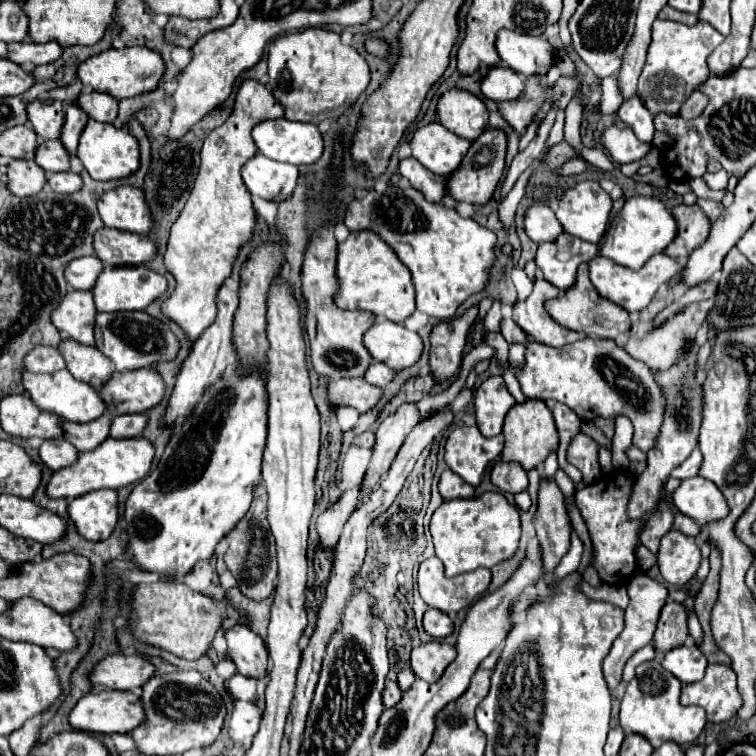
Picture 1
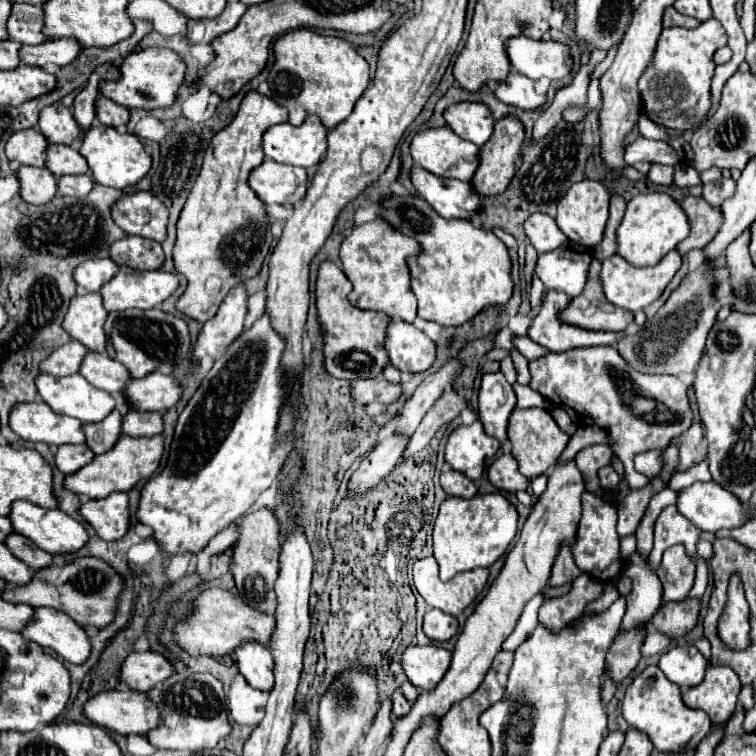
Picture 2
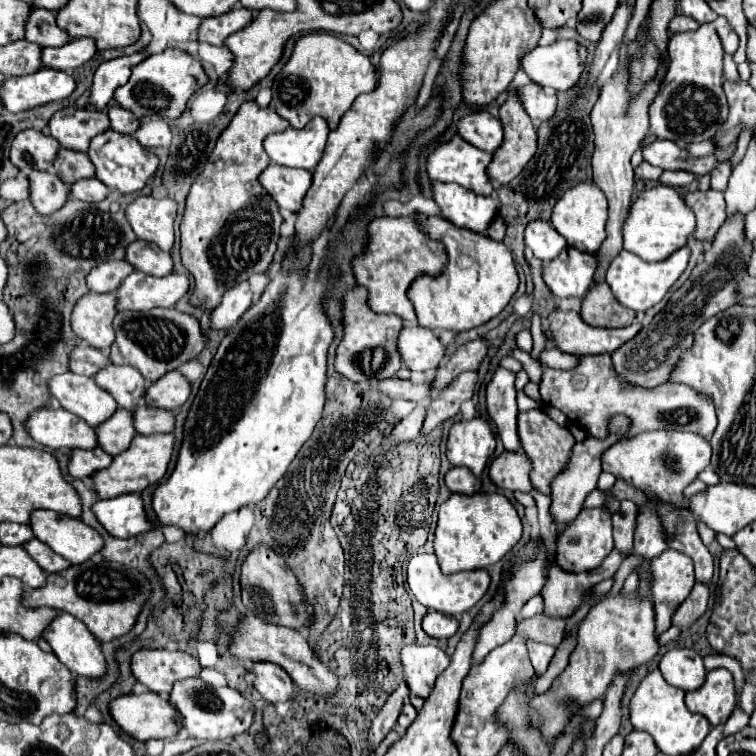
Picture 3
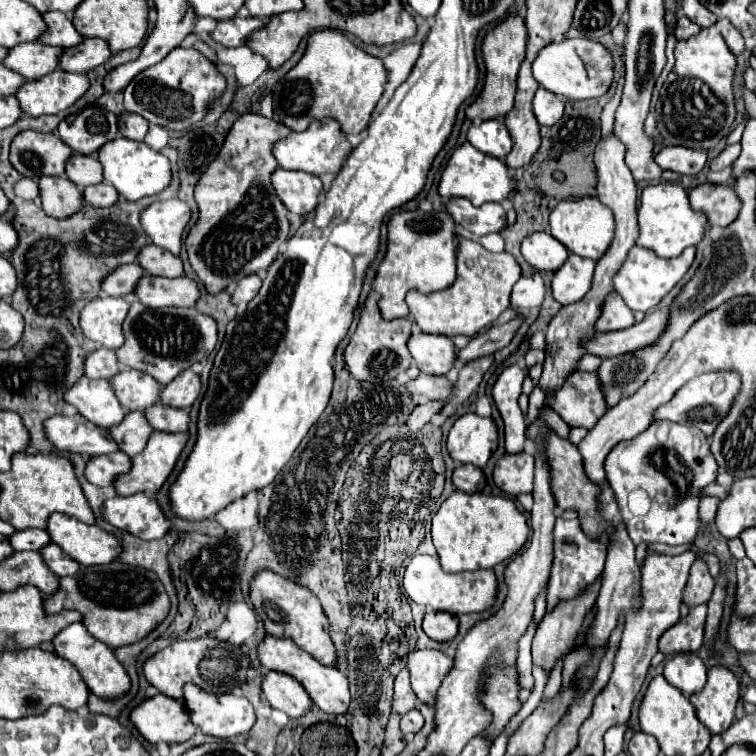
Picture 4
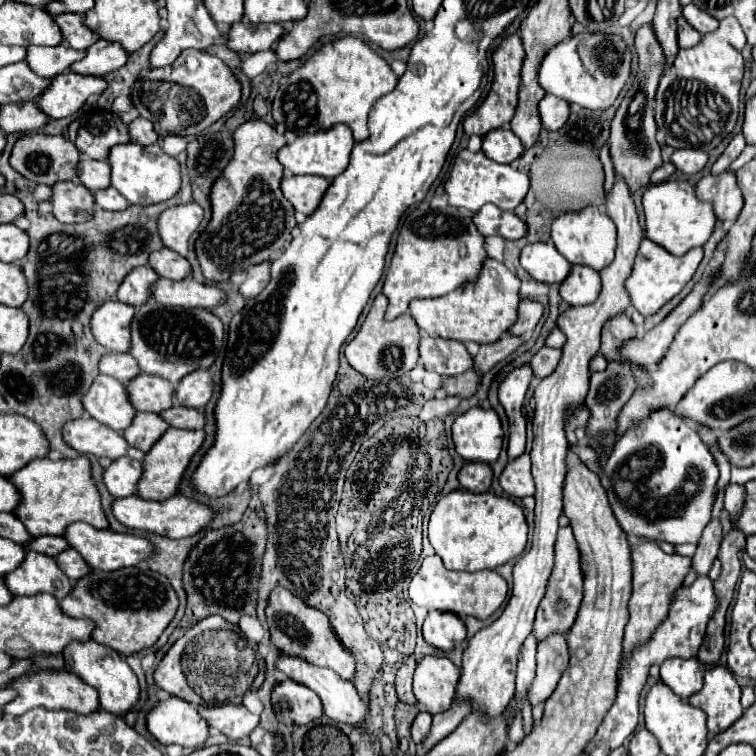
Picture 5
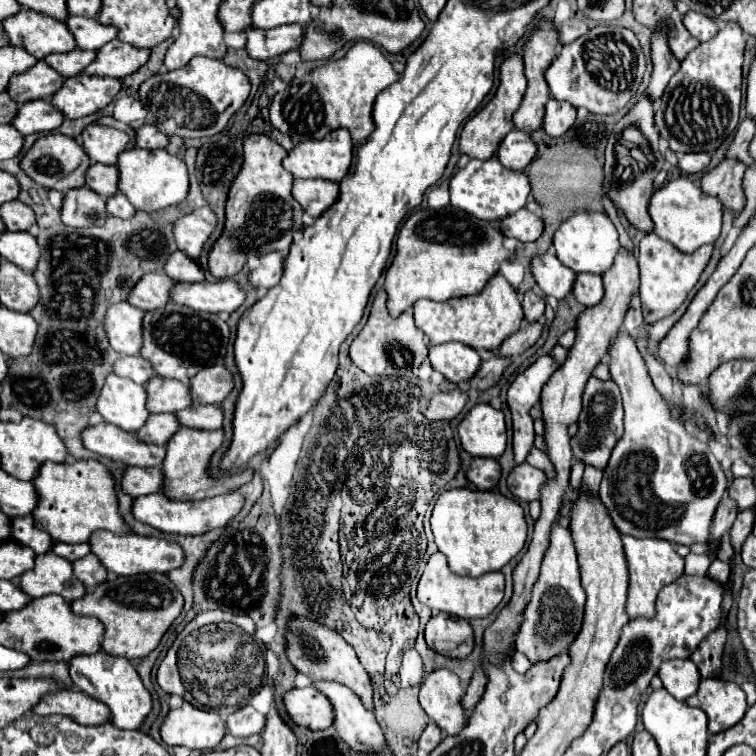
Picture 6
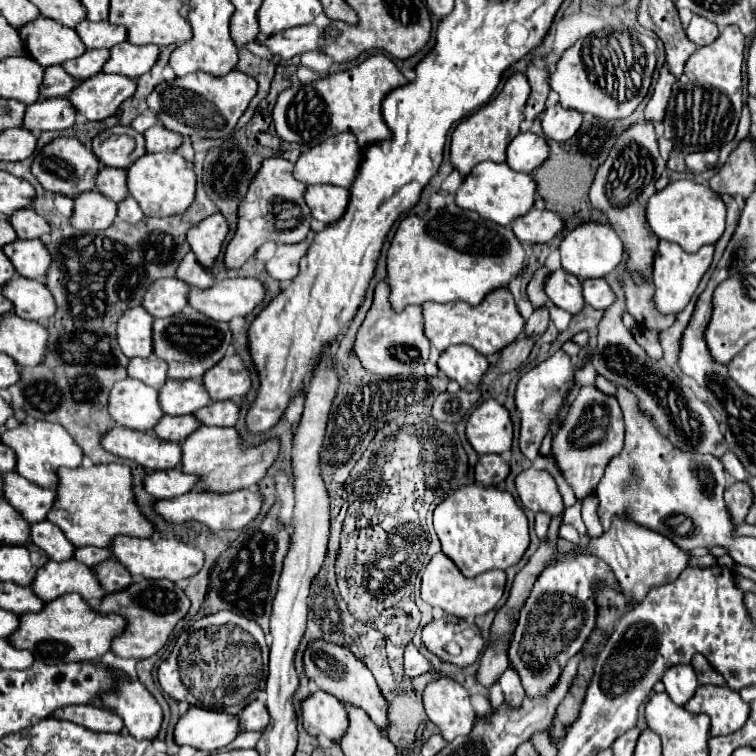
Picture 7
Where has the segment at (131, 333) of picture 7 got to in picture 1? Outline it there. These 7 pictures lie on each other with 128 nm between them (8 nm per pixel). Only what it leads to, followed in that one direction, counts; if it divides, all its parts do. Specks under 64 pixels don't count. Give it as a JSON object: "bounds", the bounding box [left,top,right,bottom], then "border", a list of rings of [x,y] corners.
{"bounds":[52,290,96,346],"border":[[[72,290],[68,292],[60,306],[52,312],[52,324],[60,332],[68,332],[80,344],[94,346],[94,318],[96,318],[96,304],[92,304],[92,292]]]}

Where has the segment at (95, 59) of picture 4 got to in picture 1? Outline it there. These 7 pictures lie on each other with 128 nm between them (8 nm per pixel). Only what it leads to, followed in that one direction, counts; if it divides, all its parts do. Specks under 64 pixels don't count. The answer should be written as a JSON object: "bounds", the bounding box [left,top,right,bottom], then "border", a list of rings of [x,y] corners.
{"bounds":[8,42,62,66],"border":[[[12,42],[8,44],[8,60],[24,66],[24,64],[50,64],[62,56],[62,46],[56,42],[36,44],[36,42]]]}

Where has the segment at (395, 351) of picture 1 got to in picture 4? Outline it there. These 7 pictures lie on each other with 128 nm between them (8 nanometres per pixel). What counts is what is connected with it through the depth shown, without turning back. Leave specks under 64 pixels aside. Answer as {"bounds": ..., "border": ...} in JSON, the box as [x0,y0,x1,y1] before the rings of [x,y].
{"bounds":[408,332,456,374],"border":[[[414,332],[408,340],[410,354],[424,374],[446,374],[456,364],[456,346],[448,336]]]}

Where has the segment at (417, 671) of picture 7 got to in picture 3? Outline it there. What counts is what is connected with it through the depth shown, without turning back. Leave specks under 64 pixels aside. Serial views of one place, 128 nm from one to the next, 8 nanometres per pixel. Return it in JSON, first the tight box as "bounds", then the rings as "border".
{"bounds":[368,682,408,752],"border":[[[402,682],[392,694],[390,698],[386,700],[384,708],[378,712],[378,716],[374,718],[372,726],[370,726],[370,732],[368,732],[368,744],[370,744],[370,750],[374,752],[376,746],[382,742],[382,738],[392,730],[392,726],[396,724],[398,716],[400,716],[400,710],[404,706],[404,700],[408,698],[408,686]]]}

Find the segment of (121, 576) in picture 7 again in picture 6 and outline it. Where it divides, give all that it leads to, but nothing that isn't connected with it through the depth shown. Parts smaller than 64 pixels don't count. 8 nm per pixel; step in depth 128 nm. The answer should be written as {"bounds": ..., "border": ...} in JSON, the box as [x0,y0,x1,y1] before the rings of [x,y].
{"bounds":[74,554,108,590],"border":[[[88,554],[86,558],[80,558],[74,562],[74,574],[80,578],[80,582],[86,584],[88,590],[96,588],[96,584],[102,584],[108,580],[108,570],[100,564],[100,560],[94,554]]]}

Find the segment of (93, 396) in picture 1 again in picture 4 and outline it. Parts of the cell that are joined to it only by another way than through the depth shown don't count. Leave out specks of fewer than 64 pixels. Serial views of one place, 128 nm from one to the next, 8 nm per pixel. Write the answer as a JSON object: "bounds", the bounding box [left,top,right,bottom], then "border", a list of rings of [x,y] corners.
{"bounds":[64,376,126,430],"border":[[[82,376],[64,394],[64,398],[68,404],[74,404],[84,418],[106,430],[120,424],[126,416],[108,380],[92,380]]]}

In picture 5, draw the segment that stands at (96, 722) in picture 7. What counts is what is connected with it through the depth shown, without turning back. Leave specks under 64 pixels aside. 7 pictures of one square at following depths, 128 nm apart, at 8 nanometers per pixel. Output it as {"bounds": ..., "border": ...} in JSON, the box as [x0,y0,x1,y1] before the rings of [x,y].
{"bounds":[4,670,100,716],"border":[[[48,670],[48,672],[36,672],[36,674],[26,674],[18,680],[14,680],[12,684],[8,684],[8,688],[14,688],[18,692],[16,700],[10,702],[4,712],[12,714],[12,716],[22,716],[24,712],[32,710],[32,708],[48,708],[48,710],[70,710],[76,714],[92,714],[100,708],[100,700],[98,700],[98,692],[88,686],[86,682],[82,682],[78,676],[72,676],[72,672],[68,670]]]}

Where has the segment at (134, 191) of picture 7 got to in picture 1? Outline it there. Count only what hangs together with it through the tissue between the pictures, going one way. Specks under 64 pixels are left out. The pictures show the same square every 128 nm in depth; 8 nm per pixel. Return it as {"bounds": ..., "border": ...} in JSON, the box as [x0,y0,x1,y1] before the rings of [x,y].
{"bounds":[76,120,140,180],"border":[[[88,120],[76,156],[82,160],[84,168],[94,180],[118,180],[134,174],[140,168],[140,144],[126,128],[114,128],[112,124]]]}

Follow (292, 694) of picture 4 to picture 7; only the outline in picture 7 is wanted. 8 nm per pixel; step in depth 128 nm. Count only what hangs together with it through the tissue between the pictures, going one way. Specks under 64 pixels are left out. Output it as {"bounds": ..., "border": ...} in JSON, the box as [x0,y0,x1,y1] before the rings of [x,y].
{"bounds":[302,692,348,742],"border":[[[316,692],[302,702],[304,730],[312,736],[326,736],[334,742],[348,730],[346,708],[328,692]]]}

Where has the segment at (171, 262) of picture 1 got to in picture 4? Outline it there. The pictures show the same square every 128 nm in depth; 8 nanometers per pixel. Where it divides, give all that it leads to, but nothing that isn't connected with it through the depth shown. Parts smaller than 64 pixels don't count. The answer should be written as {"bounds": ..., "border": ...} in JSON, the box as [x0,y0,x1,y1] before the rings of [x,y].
{"bounds":[186,112,290,294],"border":[[[250,112],[240,116],[234,122],[232,130],[228,132],[220,154],[208,166],[208,170],[204,172],[204,176],[200,178],[194,190],[194,198],[200,208],[200,218],[186,236],[186,250],[188,250],[194,272],[206,284],[206,290],[210,294],[218,294],[224,288],[228,288],[230,282],[236,282],[248,274],[256,274],[262,268],[268,268],[272,260],[276,258],[276,254],[280,252],[280,244],[288,240],[288,232],[290,232],[290,222],[286,218],[288,210],[278,198],[270,180],[272,172],[278,168],[278,162],[272,154],[272,146],[278,140],[286,138],[288,134],[290,134],[290,128],[272,118],[250,114]]]}

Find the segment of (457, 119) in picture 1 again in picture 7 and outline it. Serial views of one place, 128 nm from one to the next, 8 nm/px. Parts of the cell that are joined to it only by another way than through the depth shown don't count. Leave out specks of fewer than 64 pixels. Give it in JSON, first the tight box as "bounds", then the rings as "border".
{"bounds":[506,132,550,174],"border":[[[524,132],[524,134],[518,134],[508,144],[506,164],[516,172],[530,174],[548,158],[548,152],[550,152],[550,148],[542,136]]]}

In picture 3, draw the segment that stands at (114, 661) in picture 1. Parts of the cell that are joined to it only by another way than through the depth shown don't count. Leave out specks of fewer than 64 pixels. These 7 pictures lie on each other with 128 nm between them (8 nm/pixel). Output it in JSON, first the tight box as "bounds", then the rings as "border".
{"bounds":[132,650,200,694],"border":[[[138,650],[132,656],[136,680],[158,694],[168,694],[174,682],[194,678],[200,670],[198,658],[182,650]]]}

